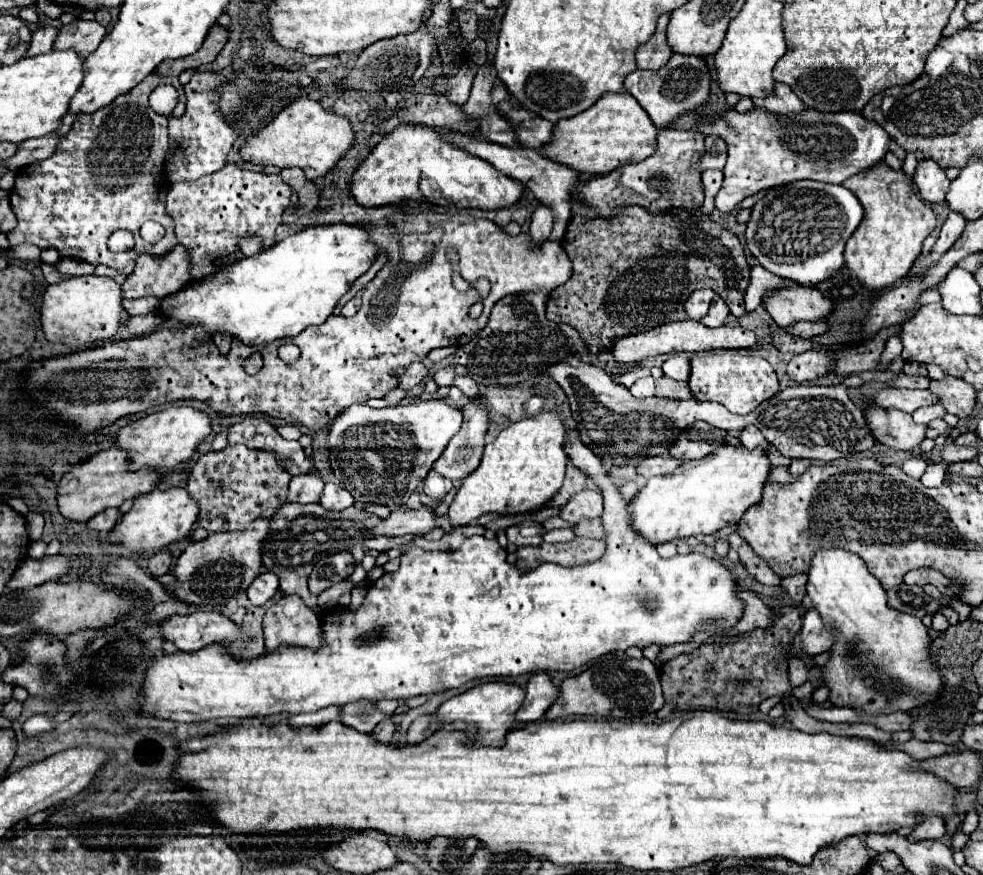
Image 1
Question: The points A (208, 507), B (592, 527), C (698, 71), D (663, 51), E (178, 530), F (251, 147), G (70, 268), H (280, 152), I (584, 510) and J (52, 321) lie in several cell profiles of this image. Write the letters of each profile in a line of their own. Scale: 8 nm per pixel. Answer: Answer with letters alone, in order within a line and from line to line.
A
B
C
D
E
F H
G
I
J

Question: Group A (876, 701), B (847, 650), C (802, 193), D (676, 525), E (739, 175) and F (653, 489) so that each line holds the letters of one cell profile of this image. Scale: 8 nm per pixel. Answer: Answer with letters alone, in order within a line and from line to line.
A B
C
D F
E

